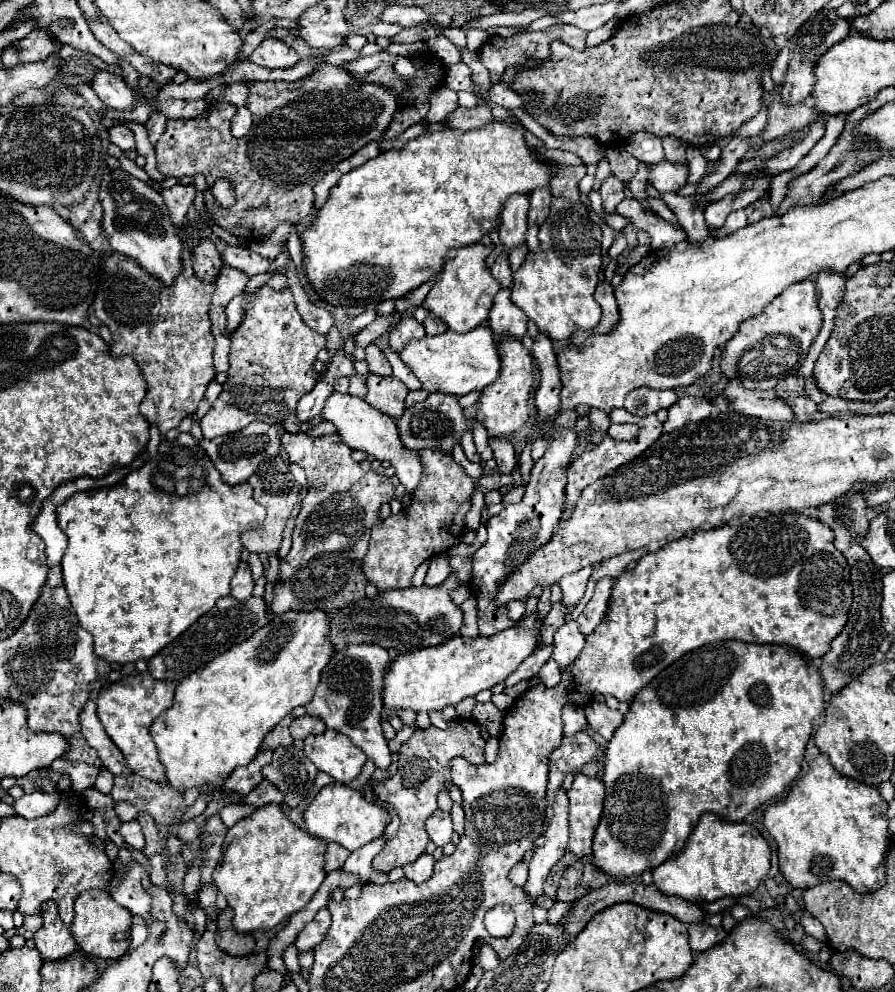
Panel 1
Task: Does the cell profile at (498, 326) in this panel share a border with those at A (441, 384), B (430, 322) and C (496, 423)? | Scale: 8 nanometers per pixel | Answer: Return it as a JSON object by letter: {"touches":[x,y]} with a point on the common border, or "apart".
{"A":{"touches":[490,328]},"B":"apart","C":{"touches":[508,335]}}

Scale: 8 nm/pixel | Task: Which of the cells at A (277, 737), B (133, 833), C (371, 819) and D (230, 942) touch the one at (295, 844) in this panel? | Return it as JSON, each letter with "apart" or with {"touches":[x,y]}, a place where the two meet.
{"A":"apart","B":"apart","C":{"touches":[315,836]},"D":{"touches":[232,923]}}

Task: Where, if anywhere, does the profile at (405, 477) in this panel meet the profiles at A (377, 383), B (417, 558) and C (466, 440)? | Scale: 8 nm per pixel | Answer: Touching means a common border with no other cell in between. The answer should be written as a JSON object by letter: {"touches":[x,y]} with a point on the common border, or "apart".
{"A":{"touches":[378,409]},"B":{"touches":[420,473]},"C":"apart"}

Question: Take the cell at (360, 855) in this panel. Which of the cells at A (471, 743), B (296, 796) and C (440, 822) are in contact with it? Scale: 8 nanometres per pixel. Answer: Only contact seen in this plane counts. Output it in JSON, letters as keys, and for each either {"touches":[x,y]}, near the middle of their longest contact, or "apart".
{"A":{"touches":[375,856]},"B":"apart","C":"apart"}

